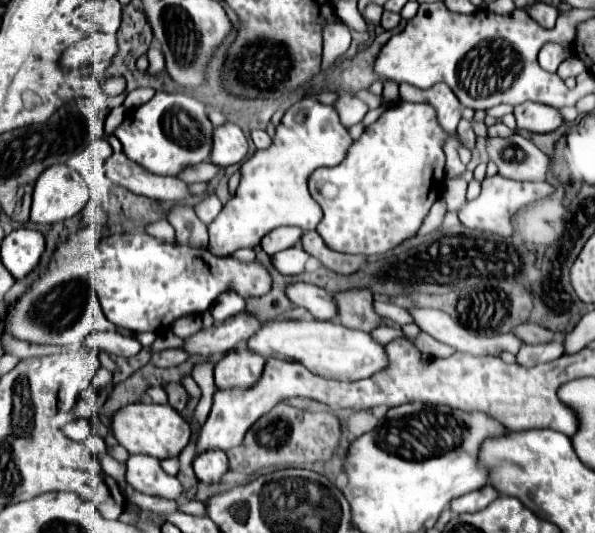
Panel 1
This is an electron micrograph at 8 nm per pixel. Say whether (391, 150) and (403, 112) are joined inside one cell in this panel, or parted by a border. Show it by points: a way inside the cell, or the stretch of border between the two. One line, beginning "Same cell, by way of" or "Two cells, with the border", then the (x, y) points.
Same cell, by way of (394, 131)

